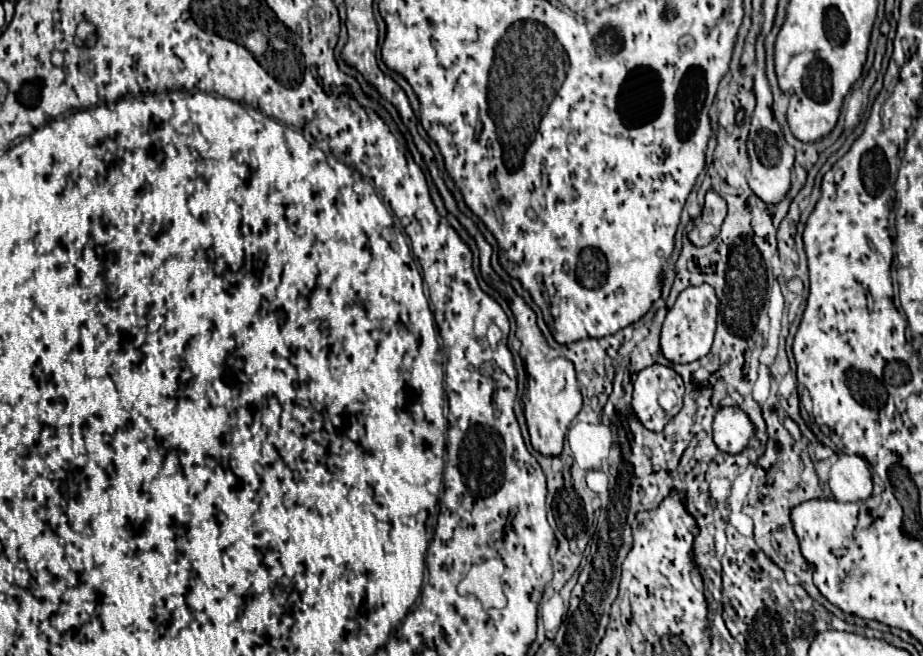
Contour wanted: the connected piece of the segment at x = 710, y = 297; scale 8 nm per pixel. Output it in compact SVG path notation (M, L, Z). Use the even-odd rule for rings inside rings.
M710 285L688 287L680 293L676 305L666 315L666 325L662 327L660 347L666 359L700 359L712 347L712 337L718 317L718 299Z

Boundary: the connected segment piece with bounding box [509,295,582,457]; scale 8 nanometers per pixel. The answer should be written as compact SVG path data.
M518 295L510 301L510 309L515 317L516 337L520 339L520 357L526 363L526 391L522 396L526 425L530 433L532 447L548 457L556 457L562 453L564 437L568 431L570 421L582 409L582 395L578 389L578 381L574 375L574 365L564 357L552 357L546 339L542 337L540 329L536 327L534 311Z

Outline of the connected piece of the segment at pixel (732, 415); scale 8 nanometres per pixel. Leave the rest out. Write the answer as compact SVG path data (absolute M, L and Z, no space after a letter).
M722 407L714 417L714 443L724 453L742 453L750 445L754 433L756 427L740 407Z

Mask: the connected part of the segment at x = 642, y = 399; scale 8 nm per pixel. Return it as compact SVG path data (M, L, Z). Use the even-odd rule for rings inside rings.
M650 365L642 369L634 381L632 391L632 409L640 423L650 431L662 431L666 423L680 411L683 406L684 383L680 375L664 365ZM666 389L672 389L678 397L676 405L670 411L658 407L658 395Z

